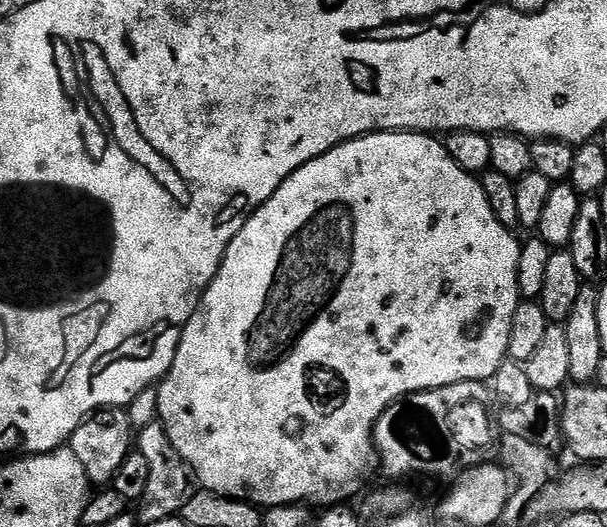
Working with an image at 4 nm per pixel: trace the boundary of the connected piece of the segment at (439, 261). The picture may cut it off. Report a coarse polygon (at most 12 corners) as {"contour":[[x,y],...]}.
{"contour":[[438,136],[290,173],[158,386],[206,492],[350,502],[508,360],[521,241]]}

